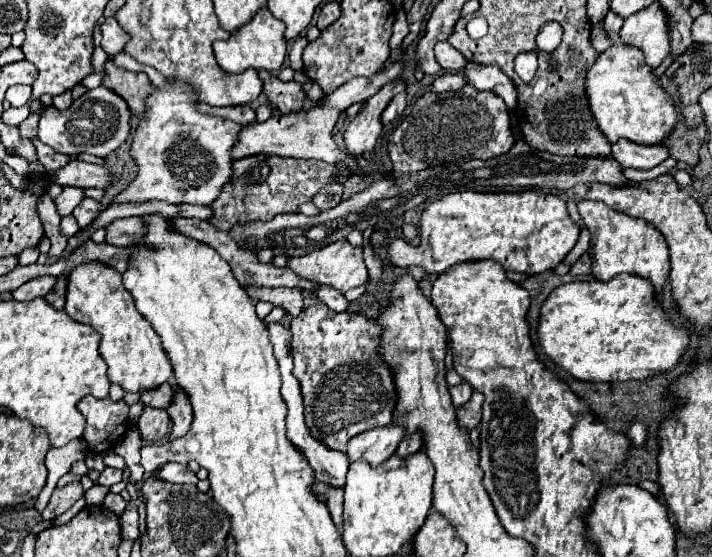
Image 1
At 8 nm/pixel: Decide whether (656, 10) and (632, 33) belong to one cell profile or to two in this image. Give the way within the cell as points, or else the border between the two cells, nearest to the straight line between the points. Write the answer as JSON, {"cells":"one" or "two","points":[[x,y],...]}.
{"cells":"one","points":[[644,23]]}

